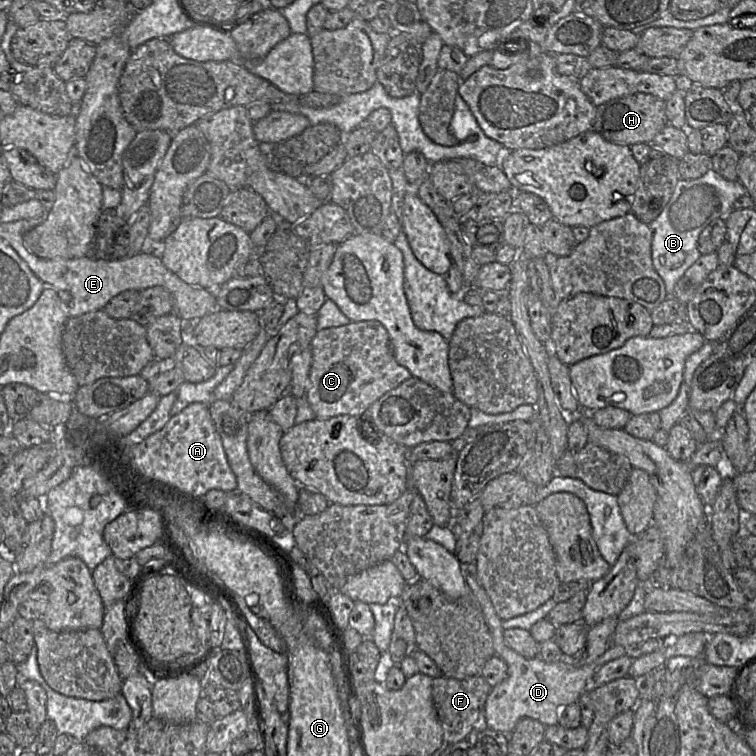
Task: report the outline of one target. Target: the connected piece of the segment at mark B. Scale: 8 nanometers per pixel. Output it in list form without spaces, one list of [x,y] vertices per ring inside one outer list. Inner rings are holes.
[[[712,169],[692,180],[679,180],[669,202],[659,216],[649,223],[652,231],[652,262],[665,284],[668,297],[673,295],[675,285],[701,256],[697,241],[702,230],[714,219],[726,220],[734,210],[734,202],[747,194],[738,181],[729,181]]]

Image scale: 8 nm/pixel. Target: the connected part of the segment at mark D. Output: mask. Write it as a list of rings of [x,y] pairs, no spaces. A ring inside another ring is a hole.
[[[460,563],[461,573],[479,603],[484,619],[492,635],[495,655],[502,658],[508,666],[508,676],[501,683],[493,686],[484,706],[488,728],[510,735],[518,721],[523,717],[537,720],[545,726],[558,724],[560,708],[577,703],[580,695],[591,686],[595,671],[608,661],[627,654],[626,648],[612,644],[591,664],[575,667],[566,661],[548,663],[536,658],[526,658],[508,647],[503,638],[502,620],[497,616],[491,600],[479,583],[477,577],[467,570],[467,564]]]

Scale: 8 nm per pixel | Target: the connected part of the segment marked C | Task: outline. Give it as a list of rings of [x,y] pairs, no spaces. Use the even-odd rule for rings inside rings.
[[[376,320],[318,330],[311,341],[312,361],[305,398],[316,418],[361,416],[386,392],[412,377],[394,357],[389,334]]]

